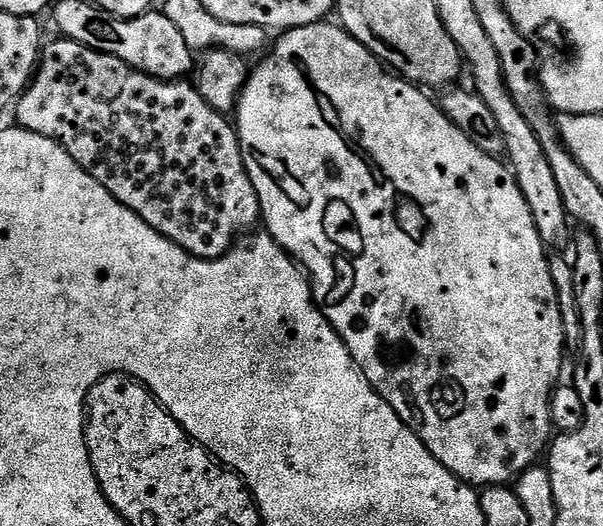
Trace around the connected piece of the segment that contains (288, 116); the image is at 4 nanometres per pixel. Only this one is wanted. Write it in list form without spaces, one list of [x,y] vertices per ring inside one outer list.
[[[324,21],[282,32],[276,38],[279,40],[275,48],[273,43],[262,56],[264,59],[256,67],[254,64],[239,95],[233,123],[239,133],[249,181],[253,181],[253,189],[257,189],[262,226],[267,226],[264,227],[266,234],[272,235],[302,266],[311,280],[315,304],[343,338],[371,388],[396,411],[408,429],[415,432],[429,453],[433,453],[445,469],[476,488],[510,484],[520,473],[540,462],[553,438],[551,393],[560,382],[565,324],[553,285],[548,248],[537,233],[533,213],[529,213],[529,205],[510,166],[473,145],[471,138],[453,125],[436,100],[434,103],[419,92],[422,90],[416,84],[392,73],[361,41],[332,23]]]

